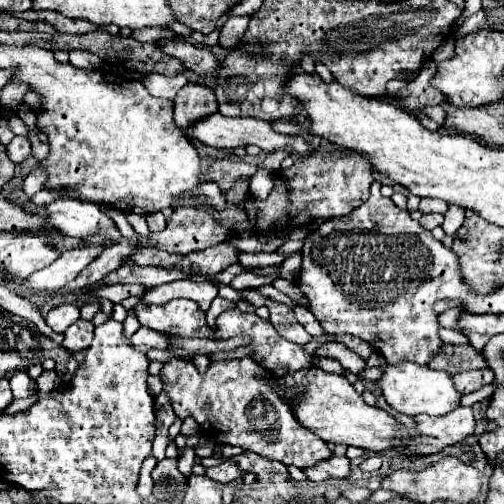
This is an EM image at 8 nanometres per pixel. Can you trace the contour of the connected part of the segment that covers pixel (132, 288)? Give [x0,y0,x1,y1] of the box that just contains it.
[92,285,148,303]

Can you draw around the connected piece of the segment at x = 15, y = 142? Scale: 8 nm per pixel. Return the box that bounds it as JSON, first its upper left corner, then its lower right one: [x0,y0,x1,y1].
[6,137,32,163]

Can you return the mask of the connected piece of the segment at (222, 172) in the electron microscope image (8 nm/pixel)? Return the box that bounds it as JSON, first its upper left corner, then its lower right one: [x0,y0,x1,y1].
[206,159,256,191]

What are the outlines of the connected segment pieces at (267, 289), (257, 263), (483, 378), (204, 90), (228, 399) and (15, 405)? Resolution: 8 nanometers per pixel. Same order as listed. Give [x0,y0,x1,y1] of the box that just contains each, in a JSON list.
[[257,285,296,309],[238,253,286,269],[454,367,494,393],[174,83,218,137],[160,357,332,469],[4,393,38,413]]

